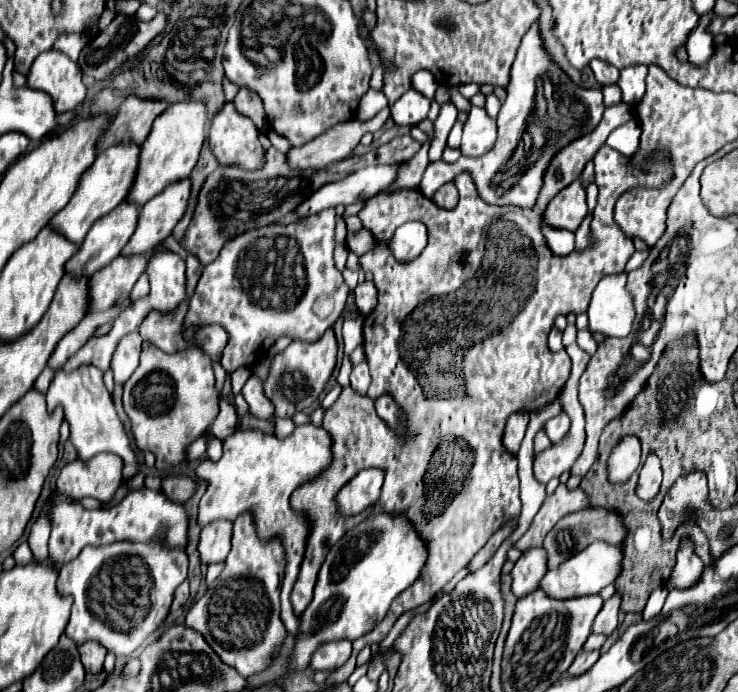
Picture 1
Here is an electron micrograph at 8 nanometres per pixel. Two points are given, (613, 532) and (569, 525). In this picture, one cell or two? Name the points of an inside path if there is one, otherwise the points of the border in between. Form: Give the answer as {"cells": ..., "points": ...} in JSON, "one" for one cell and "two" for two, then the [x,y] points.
{"cells":"one","points":[[591,528]]}

